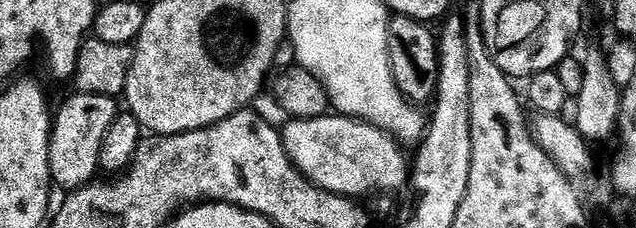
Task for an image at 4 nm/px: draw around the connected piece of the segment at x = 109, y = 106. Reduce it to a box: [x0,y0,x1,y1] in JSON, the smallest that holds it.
[49,92,121,191]

